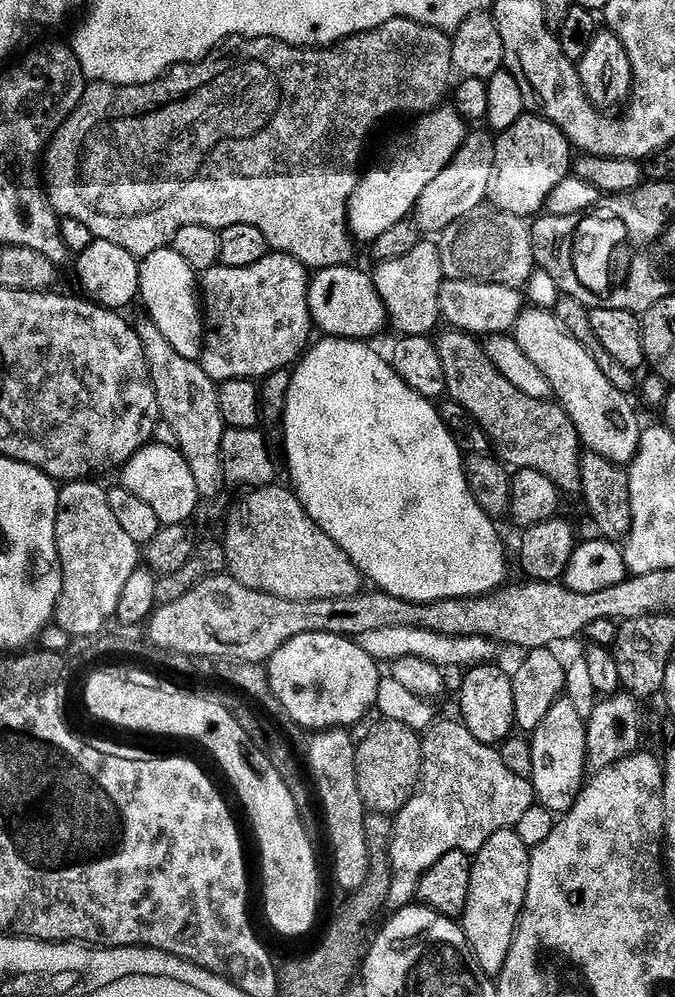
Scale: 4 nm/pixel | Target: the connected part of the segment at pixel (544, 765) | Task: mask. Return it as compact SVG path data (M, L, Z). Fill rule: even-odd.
M561 698L550 710L550 714L546 714L543 722L536 727L536 731L531 733L530 743L534 762L531 782L538 803L549 808L554 814L568 812L580 799L590 772L586 717L574 710L574 702Z

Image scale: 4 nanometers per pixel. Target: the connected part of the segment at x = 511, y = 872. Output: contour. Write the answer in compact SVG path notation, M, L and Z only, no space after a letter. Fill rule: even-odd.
M515 828L498 830L498 834L489 838L486 846L480 852L475 853L472 866L472 889L462 917L462 927L468 944L476 956L478 966L482 966L487 976L499 977L500 972L506 966L508 951L512 948L512 941L516 938L516 931L524 911L524 898L528 895L528 882L524 877L527 877L531 861L530 849L522 842L522 838L518 838Z

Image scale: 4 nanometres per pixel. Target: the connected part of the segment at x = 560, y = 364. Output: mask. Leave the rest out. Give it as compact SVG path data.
M528 310L521 315L514 335L526 358L530 358L550 382L552 395L574 422L581 445L610 462L631 465L640 449L642 431L632 400L610 384L587 349L568 334L563 322L551 311Z

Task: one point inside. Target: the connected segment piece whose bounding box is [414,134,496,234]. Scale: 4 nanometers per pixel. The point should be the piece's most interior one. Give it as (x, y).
(453, 196)

